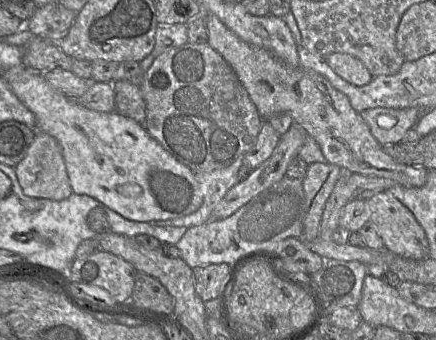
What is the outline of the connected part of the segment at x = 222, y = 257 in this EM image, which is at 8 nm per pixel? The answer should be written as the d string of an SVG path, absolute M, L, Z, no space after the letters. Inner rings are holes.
M245 155L230 166L211 172L194 173L201 185L202 205L195 212L175 219L150 221L153 226L186 227L183 237L175 244L182 258L191 268L209 264L226 263L229 266L250 254L271 256L278 244L286 238L301 238L304 218L303 180L287 176L253 197L248 203L229 217L209 221L214 208L227 191L239 183L238 171L244 165Z

